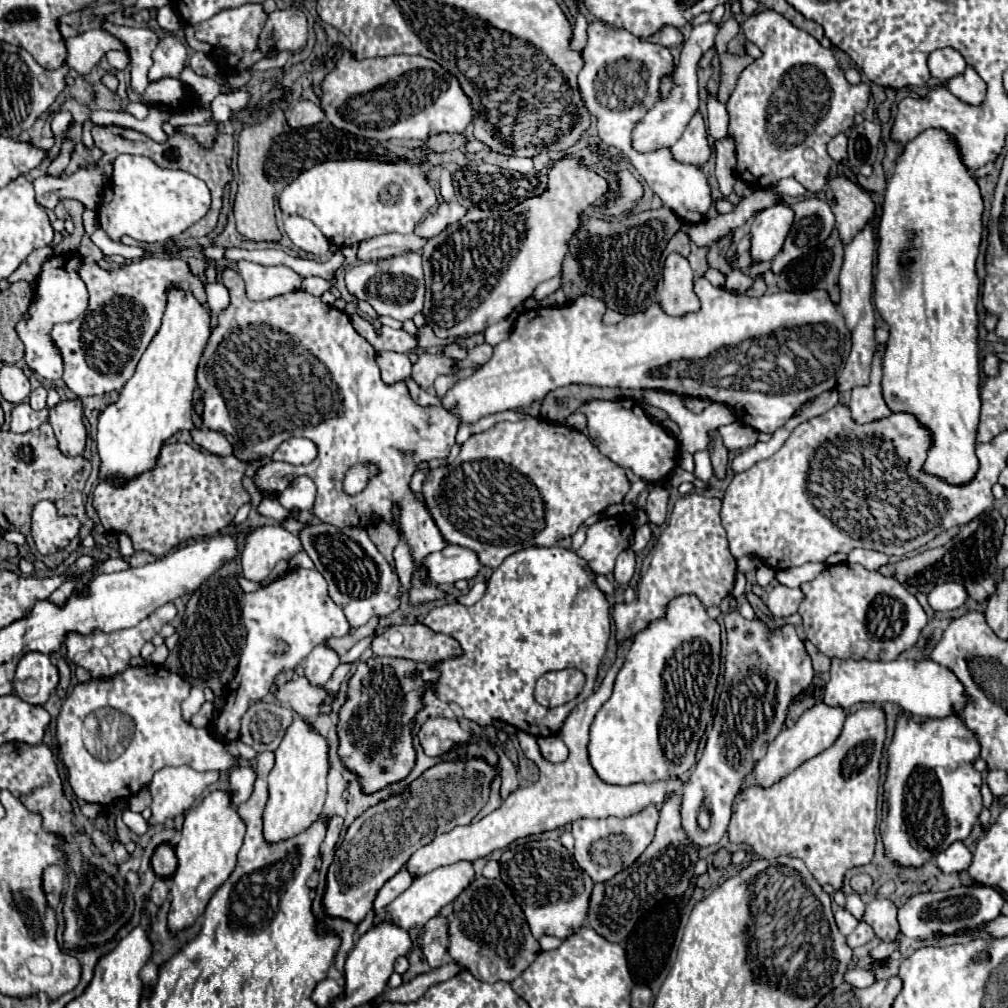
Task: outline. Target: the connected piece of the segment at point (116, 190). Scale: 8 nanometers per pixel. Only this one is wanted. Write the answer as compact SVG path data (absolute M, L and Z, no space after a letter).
M119 155L113 163L113 177L103 193L103 203L97 211L97 221L99 221L99 227L113 241L121 241L123 235L131 235L131 237L138 237L138 241L147 242L152 237L154 243L165 243L169 237L183 233L195 221L205 217L205 213L209 211L209 205L211 205L209 187L199 177L195 177L187 171L179 171L179 169L163 169L147 157Z

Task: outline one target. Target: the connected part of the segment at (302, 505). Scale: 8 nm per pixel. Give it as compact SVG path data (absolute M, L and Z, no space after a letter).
M301 475L293 479L277 499L285 509L311 509L315 493L317 493L315 483L307 475Z

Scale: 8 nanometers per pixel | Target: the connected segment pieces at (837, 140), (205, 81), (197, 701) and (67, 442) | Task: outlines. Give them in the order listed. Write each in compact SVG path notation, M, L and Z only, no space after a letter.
M839 133L829 142L827 151L834 161L841 162L847 158L847 143L848 139L843 133Z
M190 67L183 69L180 79L193 87L197 98L204 105L210 104L219 94L220 84L218 82L206 76L197 75Z
M193 687L191 689L191 695L183 701L183 705L181 705L181 711L183 711L183 717L185 717L185 721L189 721L197 711L199 711L199 707L205 703L205 697L203 697L203 691L199 689L199 687Z
M81 399L75 401L61 401L53 409L49 409L49 423L55 431L55 437L59 441L59 449L65 455L81 455L85 449L85 439L87 439L87 429L83 423L83 403Z

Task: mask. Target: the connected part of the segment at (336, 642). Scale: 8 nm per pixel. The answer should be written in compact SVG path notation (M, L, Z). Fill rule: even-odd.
M375 615L375 617L371 617L365 625L357 627L357 629L351 629L347 635L343 635L343 637L339 637L339 639L329 639L327 645L329 645L331 649L335 649L339 655L345 655L357 641L361 641L361 639L367 637L367 635L371 635L377 625L379 625L379 617Z

